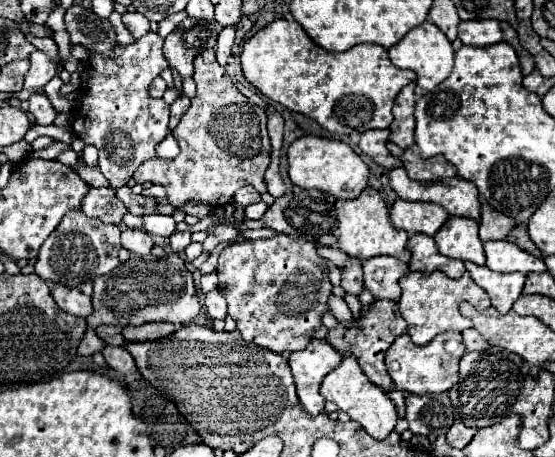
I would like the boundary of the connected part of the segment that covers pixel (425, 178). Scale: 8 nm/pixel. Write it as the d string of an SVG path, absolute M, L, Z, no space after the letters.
M388 142L388 150L402 160L408 176L418 182L440 182L458 176L456 166L446 162L444 156L434 156L434 158L422 158L416 146L400 150L396 144Z

